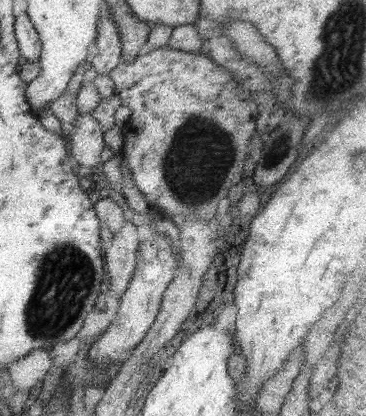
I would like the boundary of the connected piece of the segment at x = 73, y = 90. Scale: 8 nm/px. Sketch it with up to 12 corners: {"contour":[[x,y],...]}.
{"contour":[[89,63],[79,64],[64,93],[46,107],[61,135],[76,131],[76,96]]}

